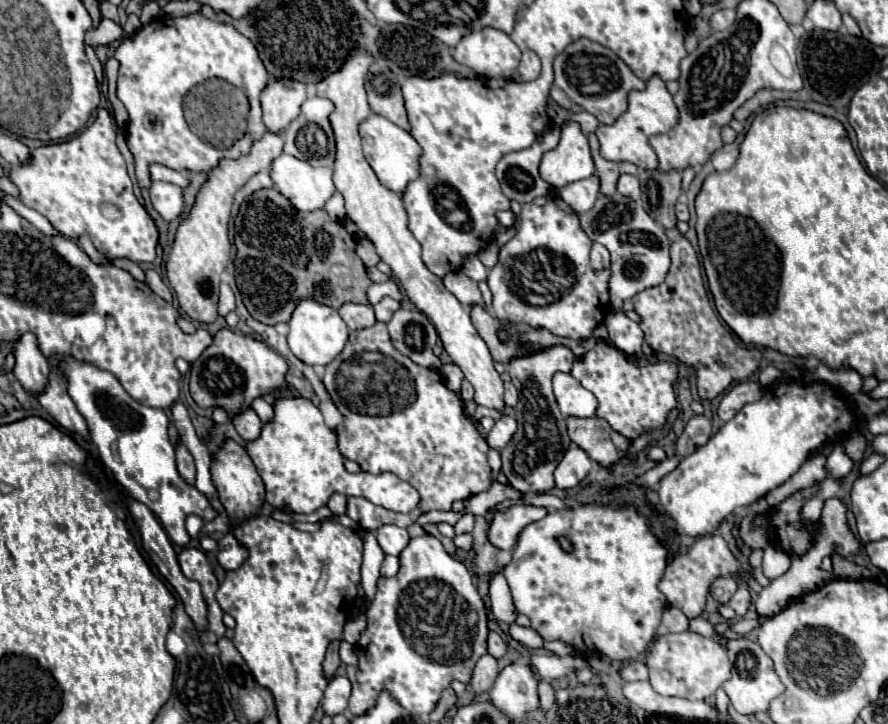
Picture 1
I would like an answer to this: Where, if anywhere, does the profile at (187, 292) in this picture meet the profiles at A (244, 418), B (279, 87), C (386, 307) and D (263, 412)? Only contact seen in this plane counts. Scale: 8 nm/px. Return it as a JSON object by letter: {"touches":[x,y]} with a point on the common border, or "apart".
{"A":"apart","B":{"touches":[273,131]},"C":"apart","D":"apart"}

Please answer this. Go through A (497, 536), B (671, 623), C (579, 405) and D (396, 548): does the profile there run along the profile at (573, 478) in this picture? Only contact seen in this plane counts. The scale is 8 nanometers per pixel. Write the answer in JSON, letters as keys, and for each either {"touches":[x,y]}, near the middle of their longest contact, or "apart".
{"A":"apart","B":"apart","C":"apart","D":"apart"}

